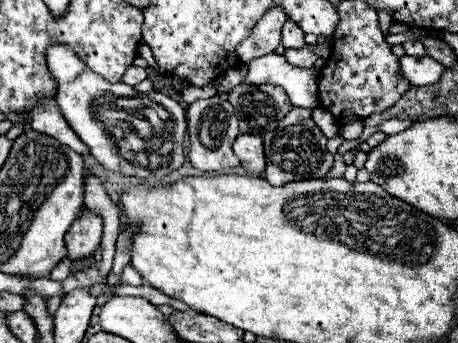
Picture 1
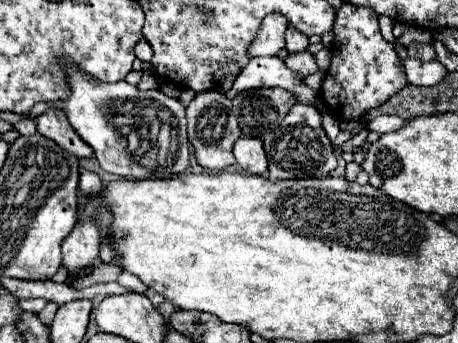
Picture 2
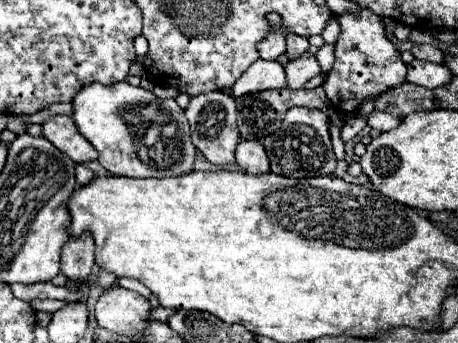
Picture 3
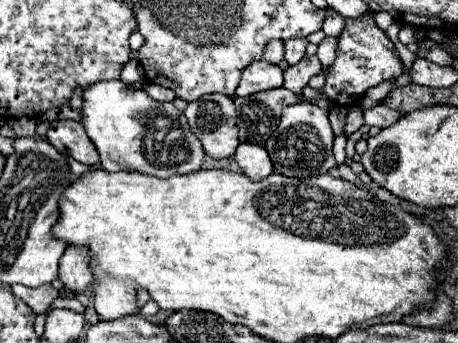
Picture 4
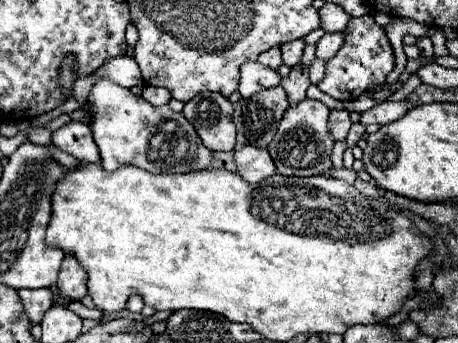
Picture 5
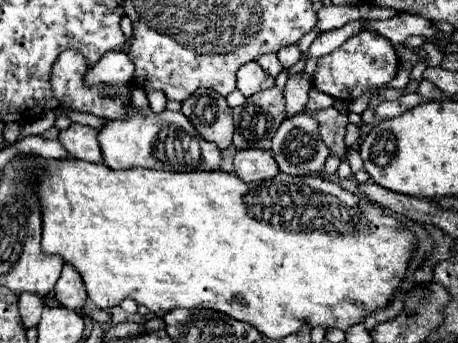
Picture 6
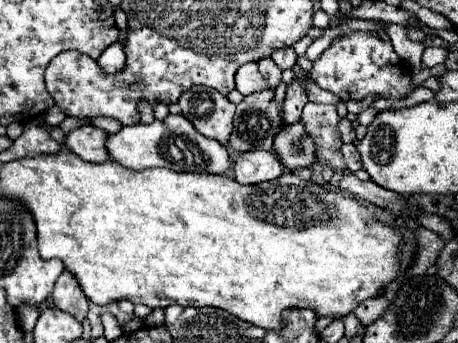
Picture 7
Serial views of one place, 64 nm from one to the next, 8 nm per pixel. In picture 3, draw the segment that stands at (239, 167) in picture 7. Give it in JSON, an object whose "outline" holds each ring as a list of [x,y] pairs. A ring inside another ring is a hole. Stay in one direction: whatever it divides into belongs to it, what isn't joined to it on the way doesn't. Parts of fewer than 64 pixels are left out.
{"outline":[[[256,140],[240,142],[236,146],[236,162],[246,174],[260,176],[260,174],[268,174],[270,172],[270,162],[268,162],[266,150]]]}

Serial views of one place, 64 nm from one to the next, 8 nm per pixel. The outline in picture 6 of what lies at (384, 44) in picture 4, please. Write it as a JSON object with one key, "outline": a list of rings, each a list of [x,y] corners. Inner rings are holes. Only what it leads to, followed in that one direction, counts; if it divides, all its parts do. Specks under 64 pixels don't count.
{"outline":[[[358,32],[348,38],[340,48],[318,60],[312,76],[314,86],[336,100],[356,100],[370,88],[386,88],[400,68],[400,60],[388,38],[372,38],[370,32]]]}

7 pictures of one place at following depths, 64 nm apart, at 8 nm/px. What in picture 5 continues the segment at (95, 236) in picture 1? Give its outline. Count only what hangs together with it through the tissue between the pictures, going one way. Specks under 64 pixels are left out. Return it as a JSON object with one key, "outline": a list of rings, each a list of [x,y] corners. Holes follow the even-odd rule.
{"outline":[[[66,256],[58,274],[58,292],[68,302],[80,302],[86,296],[86,272],[72,260],[72,256]]]}

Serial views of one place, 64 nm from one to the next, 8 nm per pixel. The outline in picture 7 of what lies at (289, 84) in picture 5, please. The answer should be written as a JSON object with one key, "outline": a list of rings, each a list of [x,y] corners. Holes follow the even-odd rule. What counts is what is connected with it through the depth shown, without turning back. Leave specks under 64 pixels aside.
{"outline":[[[294,80],[288,90],[286,90],[286,100],[284,100],[284,124],[296,124],[302,116],[302,108],[306,104],[304,88]]]}

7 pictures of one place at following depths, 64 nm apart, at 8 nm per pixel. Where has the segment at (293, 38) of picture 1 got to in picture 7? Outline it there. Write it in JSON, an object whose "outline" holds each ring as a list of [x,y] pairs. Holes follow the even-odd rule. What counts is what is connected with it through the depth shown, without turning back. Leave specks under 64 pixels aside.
{"outline":[[[280,48],[280,50],[276,50],[274,54],[272,54],[272,60],[274,60],[274,64],[280,68],[280,70],[288,70],[288,68],[292,68],[294,64],[296,64],[296,52],[292,50],[292,48]]]}

